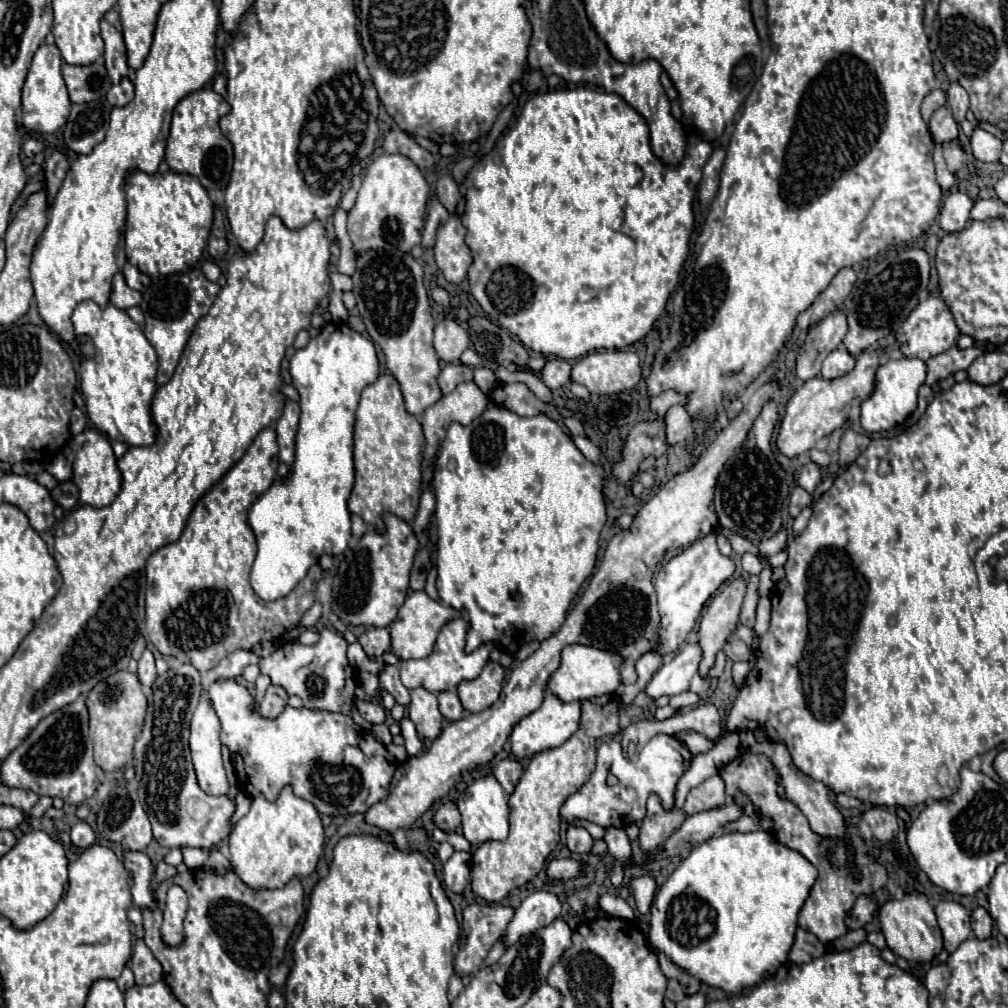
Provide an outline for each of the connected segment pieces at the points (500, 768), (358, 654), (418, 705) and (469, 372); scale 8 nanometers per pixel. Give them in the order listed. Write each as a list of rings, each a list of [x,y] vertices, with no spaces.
[[[501,759],[497,765],[491,767],[491,773],[501,783],[503,791],[507,795],[511,795],[523,775],[523,765],[517,759]]]
[[[357,641],[347,647],[347,659],[349,659],[349,663],[351,663],[353,667],[357,667],[359,671],[379,673],[379,669],[383,667],[383,665],[377,663],[377,661],[369,661],[367,655],[365,655],[365,651],[363,651],[363,647],[361,647]]]
[[[413,689],[409,703],[409,719],[415,723],[419,737],[437,739],[443,725],[443,715],[437,709],[437,695],[427,689]]]
[[[449,363],[443,367],[441,375],[439,375],[439,387],[443,391],[443,395],[451,393],[459,383],[463,381],[471,381],[473,379],[473,369],[463,365],[463,363]]]

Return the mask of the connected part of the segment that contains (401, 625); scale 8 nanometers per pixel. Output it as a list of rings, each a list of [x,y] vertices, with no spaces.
[[[413,591],[407,595],[405,603],[401,605],[395,621],[387,627],[389,633],[391,633],[391,653],[397,655],[399,659],[421,659],[421,657],[427,657],[433,649],[433,643],[435,643],[435,637],[439,633],[439,629],[451,619],[451,617],[457,617],[461,615],[459,611],[447,607],[447,605],[441,605],[439,601],[433,601],[425,591]]]

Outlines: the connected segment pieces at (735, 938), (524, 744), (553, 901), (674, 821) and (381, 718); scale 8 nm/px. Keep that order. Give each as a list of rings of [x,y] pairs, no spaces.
[[[755,831],[711,837],[693,847],[689,857],[659,887],[651,905],[649,943],[701,983],[727,993],[741,993],[771,977],[787,961],[797,931],[797,913],[815,879],[817,869],[803,855],[781,845],[771,833]]]
[[[547,693],[541,707],[537,711],[533,711],[531,715],[527,715],[523,721],[519,721],[519,725],[515,725],[515,729],[511,733],[511,753],[515,757],[523,759],[523,757],[541,753],[543,749],[559,747],[577,731],[579,719],[581,719],[581,703],[579,701],[565,703],[557,695]]]
[[[545,891],[531,893],[521,901],[521,905],[513,913],[513,919],[503,929],[501,943],[505,947],[515,945],[519,937],[547,927],[553,919],[559,917],[559,913],[561,913],[561,903],[553,893]]]
[[[651,795],[647,801],[647,817],[643,819],[641,833],[639,833],[639,847],[643,853],[655,853],[663,841],[681,827],[685,821],[685,813],[681,809],[665,811],[661,807],[659,797]]]
[[[355,699],[355,707],[363,715],[363,719],[367,719],[369,723],[385,723],[385,719],[387,719],[385,707],[377,701],[359,701],[359,699]]]

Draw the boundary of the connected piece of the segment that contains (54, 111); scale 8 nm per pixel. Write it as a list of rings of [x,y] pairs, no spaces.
[[[41,43],[33,55],[25,85],[23,85],[23,125],[35,133],[53,133],[61,129],[69,117],[71,101],[61,77],[61,53],[55,45]]]

